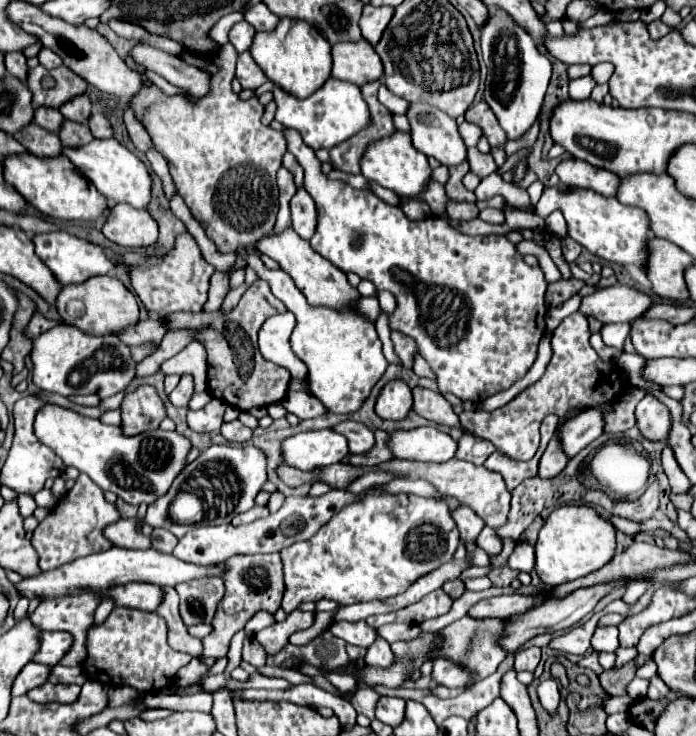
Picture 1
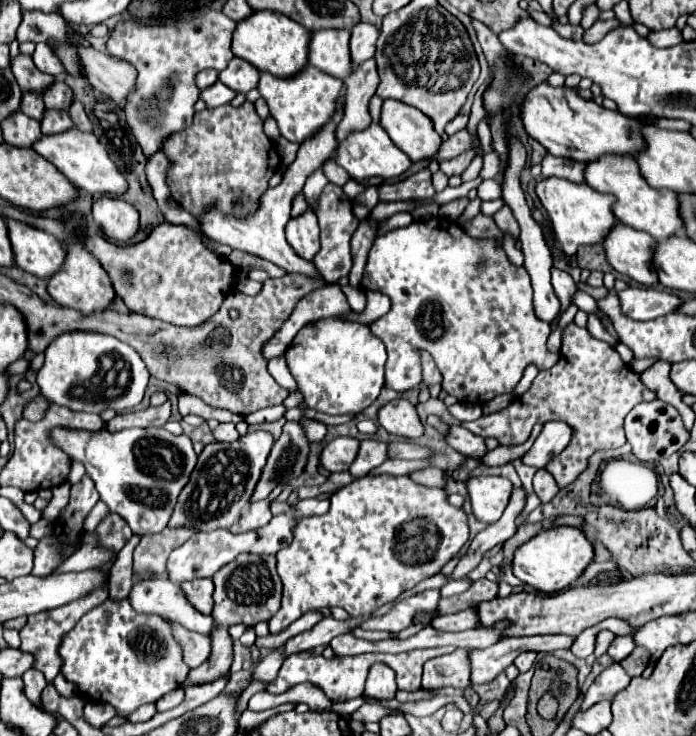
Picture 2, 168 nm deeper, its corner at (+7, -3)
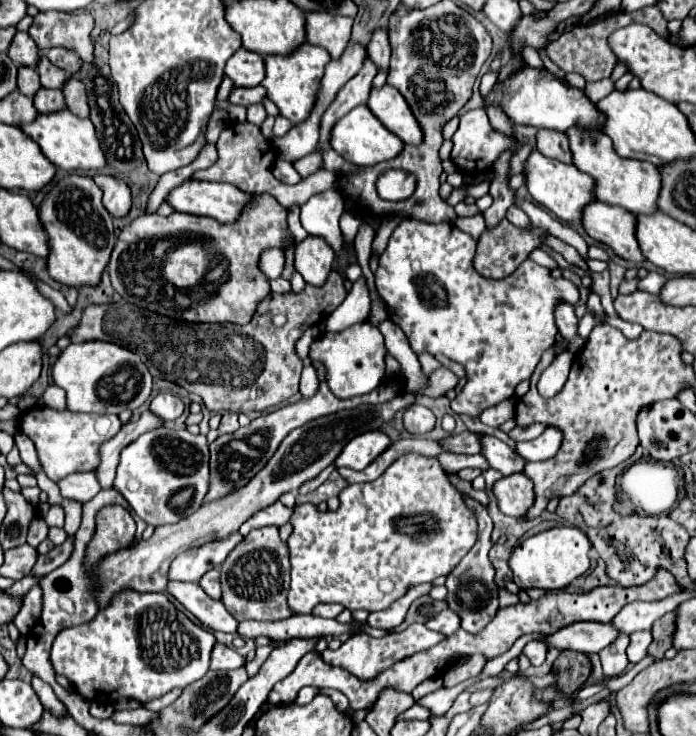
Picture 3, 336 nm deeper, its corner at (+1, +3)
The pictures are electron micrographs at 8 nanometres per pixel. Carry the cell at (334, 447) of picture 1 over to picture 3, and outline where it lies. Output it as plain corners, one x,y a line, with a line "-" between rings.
367,431
357,437
353,437
339,457
335,459
337,467
351,467
351,469
365,469
379,453
383,453
389,447
391,439
381,431

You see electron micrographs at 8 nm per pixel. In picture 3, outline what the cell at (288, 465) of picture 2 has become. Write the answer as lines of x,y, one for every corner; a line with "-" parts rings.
403,393
403,395
397,395
393,401
387,401
381,405
361,405
357,409
349,409
349,411
341,411
335,415
325,415
325,417
313,419
307,425
293,429
281,441
277,453
269,459
269,463
261,469
261,473
257,473
257,477
253,477
253,481
249,481
249,485
245,485
245,489
239,489
237,493
233,493
233,497
225,497
225,501
201,505
201,509
197,509
193,515
181,519
181,523
157,527
153,537
147,541
139,541
137,545
133,545
129,549
107,555
101,561
101,565
97,567
99,607
103,609
107,605
107,601
111,601
111,597
125,587
141,591
141,593
163,591
169,581
167,579
169,565
179,553
183,553
185,549
203,545
203,541
209,541
209,539
213,541
217,537
237,531
243,521
247,521
251,515
255,515
263,507
275,503
279,499
279,495
283,495
287,491
295,491
303,481
319,475
325,467
329,467
335,461
335,457
341,453
345,441
353,439
359,433
381,427
395,415
397,409
405,409
413,403
415,403
415,397
409,393

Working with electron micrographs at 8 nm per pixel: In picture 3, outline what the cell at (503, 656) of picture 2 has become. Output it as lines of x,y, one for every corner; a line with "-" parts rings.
581,621
567,625
559,629
557,633
551,633
545,637
547,647
557,649
573,649
573,651
601,651
605,645
613,643
619,637
619,633
609,623
593,623
593,621

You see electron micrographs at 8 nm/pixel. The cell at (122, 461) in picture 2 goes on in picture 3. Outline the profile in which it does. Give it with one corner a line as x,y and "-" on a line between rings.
159,427
145,431
139,439
129,443
117,465
113,489
119,491
129,507
147,525
159,527
177,523
201,507
209,483
209,449
205,435
193,435
187,429

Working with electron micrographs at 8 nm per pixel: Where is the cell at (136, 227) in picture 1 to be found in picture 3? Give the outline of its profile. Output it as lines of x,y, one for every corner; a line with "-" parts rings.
95,175
93,181
101,187
103,191
103,205
113,217
127,217
133,205
129,187
123,181
117,181
115,177
109,175

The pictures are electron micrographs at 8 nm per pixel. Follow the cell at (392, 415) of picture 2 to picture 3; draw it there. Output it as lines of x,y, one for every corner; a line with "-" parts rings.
415,403
409,409
405,409
405,413
403,413
403,425
413,435
425,435
425,433
429,433
433,429
435,415
427,407

